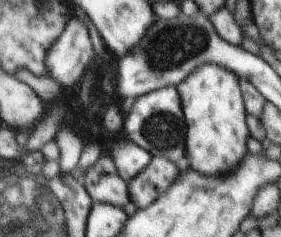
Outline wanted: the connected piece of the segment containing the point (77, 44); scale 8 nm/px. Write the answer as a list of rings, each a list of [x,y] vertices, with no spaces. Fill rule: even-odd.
[[[76,17],[69,23],[62,38],[58,38],[58,46],[50,50],[50,70],[54,70],[50,76],[62,82],[66,88],[72,88],[80,82],[92,56],[94,50],[88,26]]]

